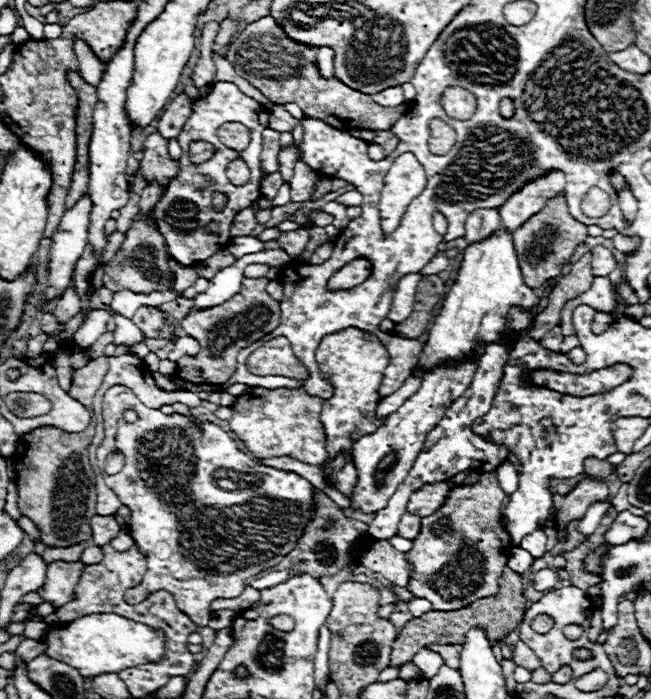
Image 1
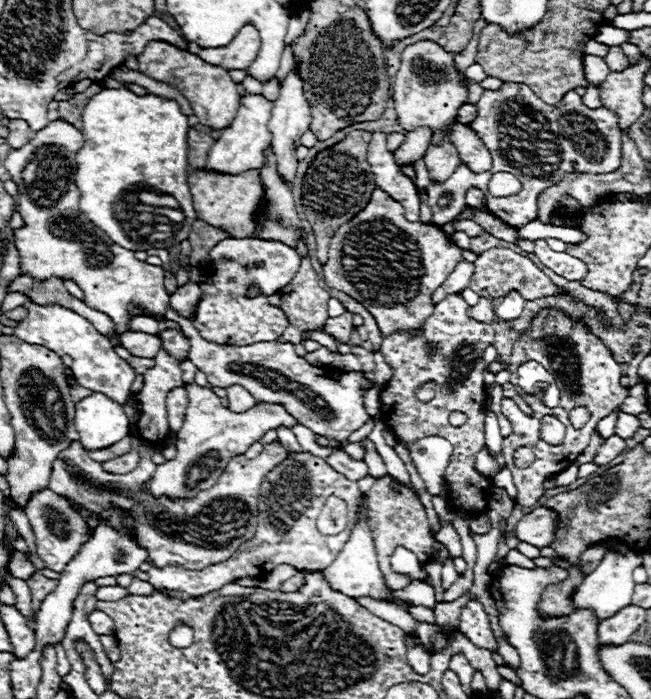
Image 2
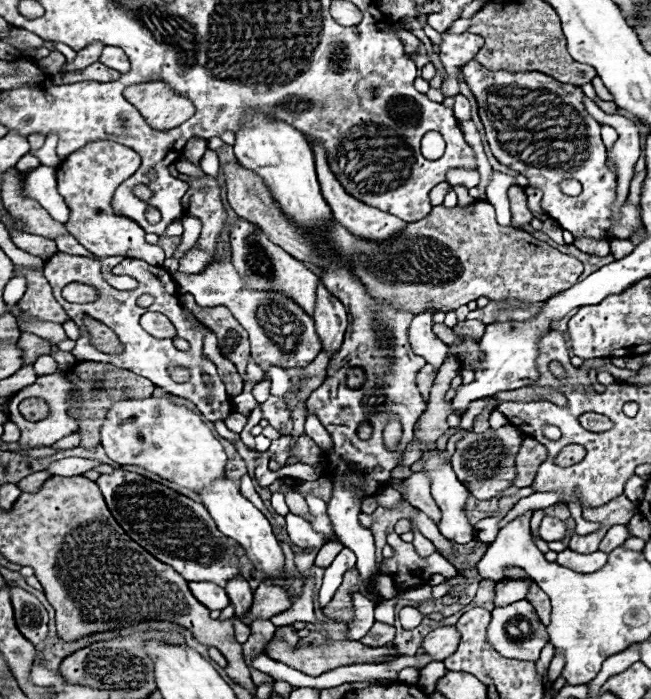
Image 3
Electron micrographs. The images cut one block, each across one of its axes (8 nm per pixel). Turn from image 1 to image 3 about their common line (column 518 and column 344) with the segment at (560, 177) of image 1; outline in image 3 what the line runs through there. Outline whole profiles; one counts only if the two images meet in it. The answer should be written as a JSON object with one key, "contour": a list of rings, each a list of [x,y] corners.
{"contour":[[[314,146],[314,156],[316,156],[316,172],[318,172],[318,182],[320,182],[320,190],[322,190],[322,196],[326,198],[326,202],[330,204],[332,208],[332,214],[336,216],[336,220],[346,228],[350,230],[352,234],[356,236],[362,236],[362,238],[368,238],[368,240],[378,240],[378,242],[386,242],[390,240],[396,232],[400,232],[402,228],[406,228],[404,220],[388,214],[388,212],[380,212],[378,208],[372,208],[360,200],[356,200],[354,196],[348,196],[348,192],[344,192],[344,188],[338,184],[336,176],[332,174],[330,166],[328,166],[328,158],[326,158],[326,152],[324,152],[324,146]]]}

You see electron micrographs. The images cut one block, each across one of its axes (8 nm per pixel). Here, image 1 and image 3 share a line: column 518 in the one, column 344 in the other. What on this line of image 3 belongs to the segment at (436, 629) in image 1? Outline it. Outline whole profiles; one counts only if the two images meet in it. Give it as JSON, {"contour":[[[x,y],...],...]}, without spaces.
{"contour":[[[356,568],[348,570],[344,574],[344,580],[340,584],[340,588],[336,590],[334,598],[330,600],[330,604],[324,608],[324,614],[330,618],[330,620],[336,620],[340,624],[348,624],[352,620],[352,594],[348,594],[350,586],[356,584],[356,578],[358,578],[358,572]]]}

